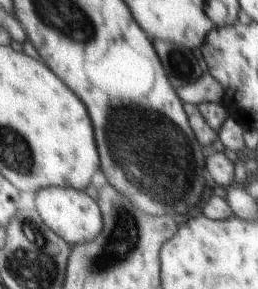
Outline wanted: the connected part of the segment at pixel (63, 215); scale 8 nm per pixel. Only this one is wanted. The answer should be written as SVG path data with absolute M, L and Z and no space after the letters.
M67 186L43 188L37 192L36 207L47 225L64 237L71 245L95 241L104 232L105 216L99 200L93 199L87 191Z

